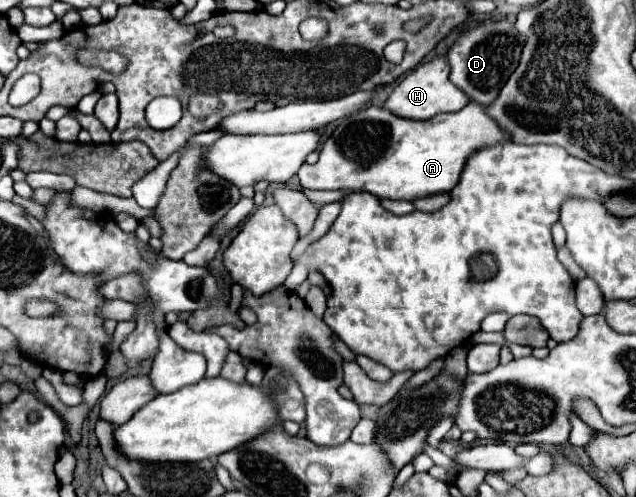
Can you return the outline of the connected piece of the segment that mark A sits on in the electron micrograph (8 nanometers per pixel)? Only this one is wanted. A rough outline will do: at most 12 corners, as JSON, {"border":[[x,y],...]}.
{"border":[[484,106],[342,118],[308,190],[414,200],[450,192],[468,158],[510,142]]}

